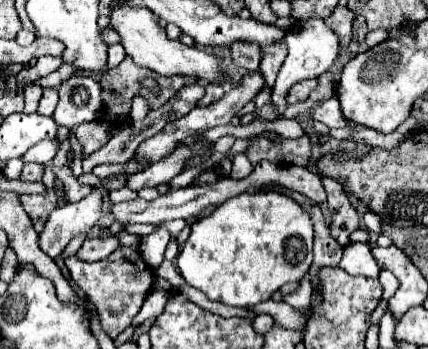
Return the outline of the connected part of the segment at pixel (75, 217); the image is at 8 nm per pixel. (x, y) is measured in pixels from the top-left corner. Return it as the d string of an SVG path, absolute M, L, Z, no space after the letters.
M100 186L80 202L66 204L60 210L52 210L42 232L38 232L40 250L46 252L50 258L56 258L76 234L88 232L102 214L100 208L104 192L106 190Z

